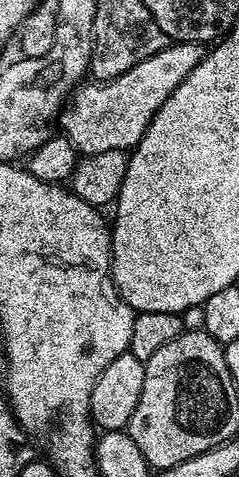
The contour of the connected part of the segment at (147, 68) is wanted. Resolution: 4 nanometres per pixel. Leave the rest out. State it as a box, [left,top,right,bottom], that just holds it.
[60,42,207,156]

